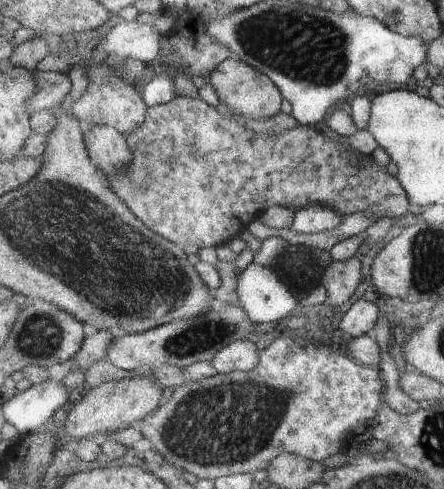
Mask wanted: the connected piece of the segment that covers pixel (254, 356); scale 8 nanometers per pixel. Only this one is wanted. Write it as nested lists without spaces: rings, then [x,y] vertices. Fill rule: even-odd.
[[[238,340],[232,342],[229,346],[226,346],[223,350],[220,350],[211,361],[214,367],[217,368],[220,374],[232,373],[232,371],[244,371],[249,372],[256,369],[261,362],[260,351],[256,348],[255,343],[252,341]]]

